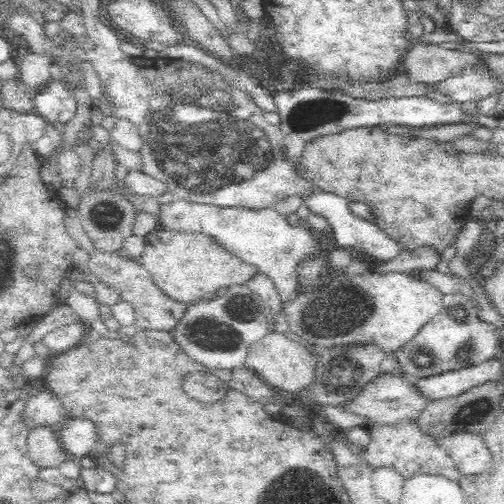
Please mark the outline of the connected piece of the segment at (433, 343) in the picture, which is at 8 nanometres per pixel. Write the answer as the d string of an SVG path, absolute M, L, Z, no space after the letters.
M444 295L440 312L420 329L420 334L414 340L408 341L397 352L398 366L410 382L467 369L501 355L503 344L498 331L494 325L480 319L479 309L464 296Z

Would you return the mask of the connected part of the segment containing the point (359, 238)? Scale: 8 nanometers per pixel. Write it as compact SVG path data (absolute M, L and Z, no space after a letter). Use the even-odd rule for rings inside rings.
M320 192L314 198L305 200L311 212L321 213L327 217L329 222L328 231L335 238L335 243L338 247L354 247L357 251L366 253L374 260L374 263L387 263L396 258L396 255L401 251L399 242L396 242L387 232L384 232L376 222L370 222L364 218L352 214L348 208L348 200L340 198L336 194L328 192Z

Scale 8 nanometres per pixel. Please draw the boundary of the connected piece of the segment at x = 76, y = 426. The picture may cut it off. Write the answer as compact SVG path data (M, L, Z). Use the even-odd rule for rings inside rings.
M70 417L60 430L60 444L70 459L77 463L84 456L90 456L96 442L94 423Z

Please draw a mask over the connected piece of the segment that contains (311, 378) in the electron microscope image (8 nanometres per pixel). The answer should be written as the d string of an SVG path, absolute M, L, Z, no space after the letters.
M275 331L251 346L244 368L258 375L274 388L280 388L286 392L304 392L305 388L315 381L317 375L317 364L312 359L308 347L296 343L287 334L279 334Z

